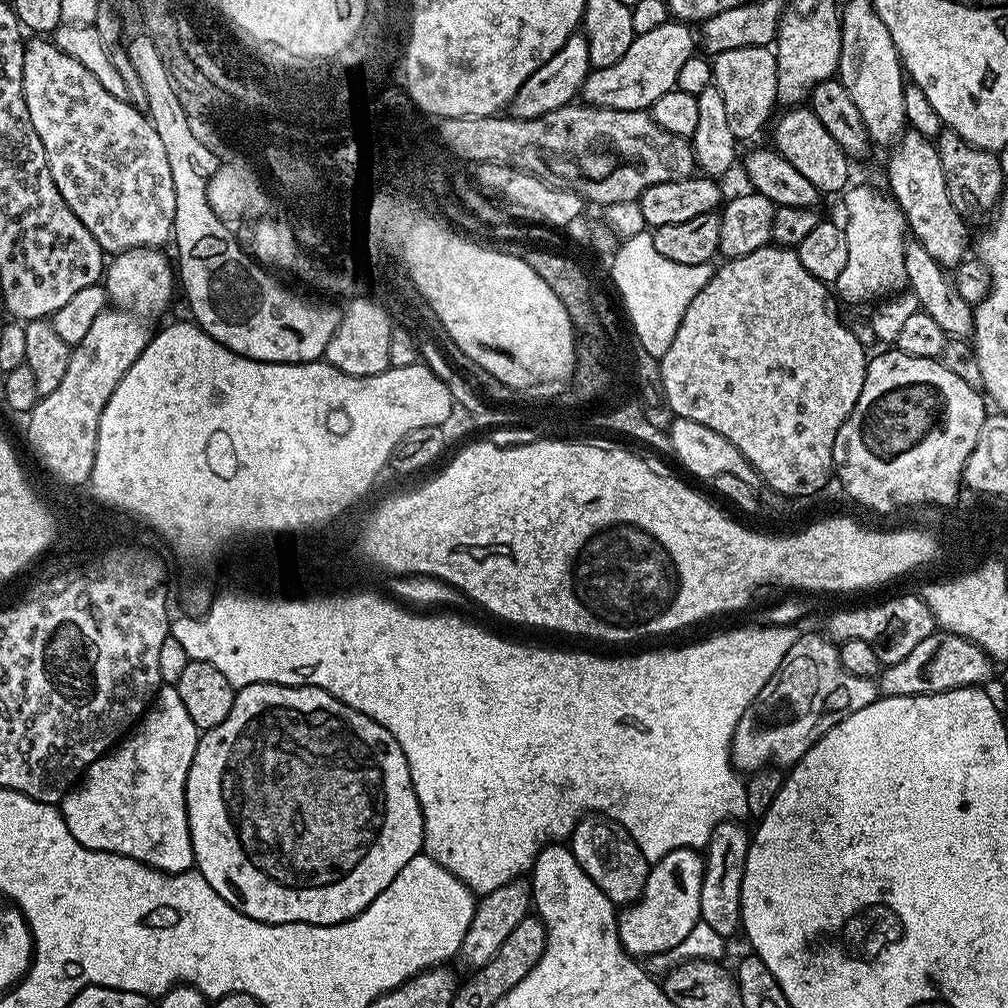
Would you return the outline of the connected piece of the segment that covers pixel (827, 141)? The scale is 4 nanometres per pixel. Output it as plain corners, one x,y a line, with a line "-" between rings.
792,106
779,116
780,113
775,117
774,127
771,129
771,132
773,131
771,143
775,151
779,152
782,158
786,158
786,162
790,162
790,166
794,166
794,170
798,170
802,178
814,182
814,186
821,194
843,193
850,184
848,181
850,157
842,151
838,142
834,142
834,138
830,138
830,130
826,130
826,126
818,122
811,107

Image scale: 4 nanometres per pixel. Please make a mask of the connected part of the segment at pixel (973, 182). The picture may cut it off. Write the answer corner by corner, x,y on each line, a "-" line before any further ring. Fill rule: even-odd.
941,131
934,143
938,158
942,158
942,174
946,174
946,190
950,202
965,218
976,216
979,212
991,213
1000,203
1000,196
1006,191
1006,178
1002,174
999,155
987,152
962,138
956,132

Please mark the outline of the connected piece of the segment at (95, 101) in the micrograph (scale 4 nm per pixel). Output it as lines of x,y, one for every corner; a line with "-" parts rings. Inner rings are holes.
32,38
25,43
22,86
30,122
46,146
46,158
54,186
66,198
66,206
78,214
82,226
94,234
105,253
115,254
131,248
160,248
171,241
176,226
176,191
170,178
166,146
158,138
152,121
141,109
110,94
94,74
64,53
48,38

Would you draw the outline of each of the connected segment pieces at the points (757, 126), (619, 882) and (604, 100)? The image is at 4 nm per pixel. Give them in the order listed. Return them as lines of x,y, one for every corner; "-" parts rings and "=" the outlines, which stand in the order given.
771,47
726,50
718,54
712,60
712,79
724,99
728,124
736,141
752,140
764,127
769,127
774,116
772,107
778,104
776,54
=
589,814
576,824
570,837
570,847
578,866
617,906
627,906
639,900
648,877
650,862
642,854
630,834
621,824
614,824
596,814
=
667,22
650,33
636,36
630,42
630,50
614,66
593,68
589,72
582,89
582,100
585,105
593,108
609,108
617,112
643,112
651,109
662,94
671,92
678,82
678,74
686,58
697,51
698,36
691,32
684,22

